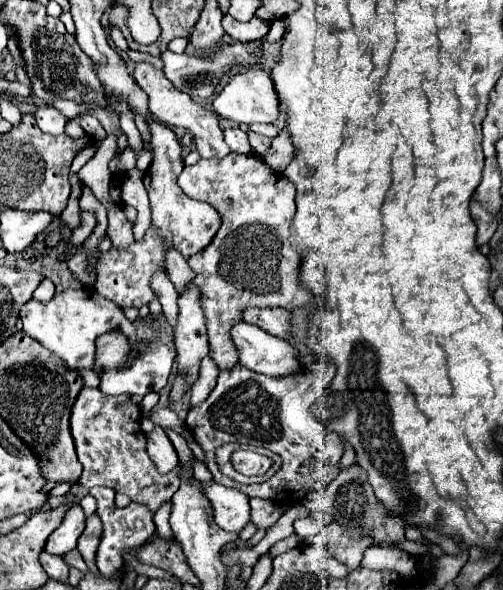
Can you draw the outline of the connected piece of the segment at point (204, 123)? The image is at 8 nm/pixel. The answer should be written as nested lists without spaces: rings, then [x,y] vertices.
[[[138,64],[136,66],[136,74],[134,74],[138,86],[148,94],[148,108],[152,112],[152,116],[166,124],[166,126],[180,126],[180,128],[186,128],[194,134],[194,144],[196,144],[196,150],[200,154],[200,158],[224,158],[230,148],[226,146],[224,142],[224,134],[218,126],[218,116],[216,112],[196,104],[188,94],[176,90],[164,76],[164,72],[152,68],[150,64]]]

